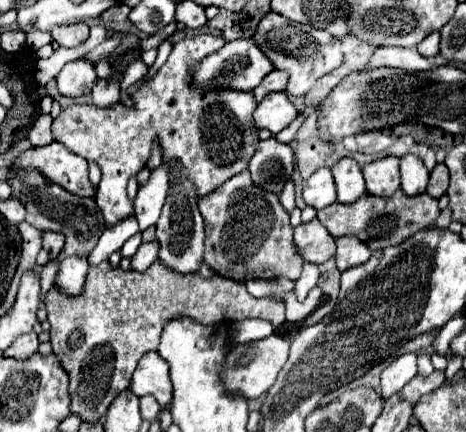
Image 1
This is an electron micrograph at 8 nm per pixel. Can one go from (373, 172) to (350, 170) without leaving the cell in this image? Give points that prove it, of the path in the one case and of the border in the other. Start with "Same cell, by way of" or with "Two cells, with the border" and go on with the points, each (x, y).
Two cells, with the border (361, 168), (364, 176), (367, 194)

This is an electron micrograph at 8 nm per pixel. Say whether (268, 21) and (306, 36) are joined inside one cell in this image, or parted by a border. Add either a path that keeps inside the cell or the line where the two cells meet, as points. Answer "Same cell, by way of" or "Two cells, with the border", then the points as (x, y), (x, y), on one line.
Same cell, by way of (285, 30)

